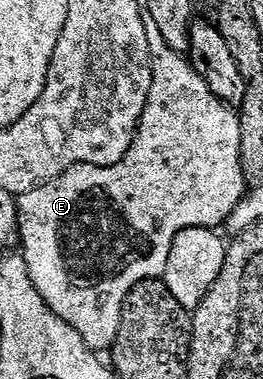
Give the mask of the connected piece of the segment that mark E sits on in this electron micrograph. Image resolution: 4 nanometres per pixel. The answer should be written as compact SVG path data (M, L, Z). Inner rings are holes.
M157 35L148 36L147 52L149 54L151 86L148 89L146 86L143 114L127 154L116 165L106 167L75 165L64 171L60 177L54 177L53 180L46 181L41 187L22 194L17 201L19 206L19 245L27 264L27 273L33 279L33 287L37 287L41 299L48 307L61 319L65 319L65 323L69 323L69 327L73 327L73 331L77 331L77 335L81 335L81 339L85 339L87 346L96 351L110 350L111 344L115 342L123 314L123 300L129 295L131 288L142 281L162 278L169 259L171 244L177 234L183 229L215 229L219 225L222 226L245 196L245 188L243 189L245 180L239 155L241 133L238 127L238 112L233 111L232 106L225 104L221 99L217 99L217 95L213 95L213 91L209 91L205 79L201 79L201 75L197 75L190 60L184 54L170 49L165 43L165 39L161 39ZM83 277L91 277L91 289L79 289L83 285Z

